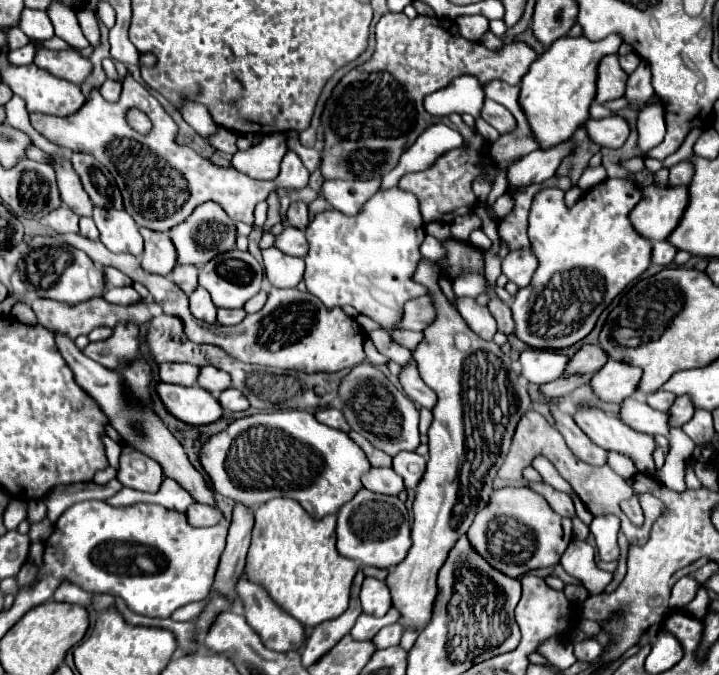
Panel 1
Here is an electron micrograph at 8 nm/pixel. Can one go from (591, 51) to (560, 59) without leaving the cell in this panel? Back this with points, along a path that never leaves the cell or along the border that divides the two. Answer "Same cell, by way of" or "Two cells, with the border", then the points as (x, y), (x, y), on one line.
Same cell, by way of (571, 44)

